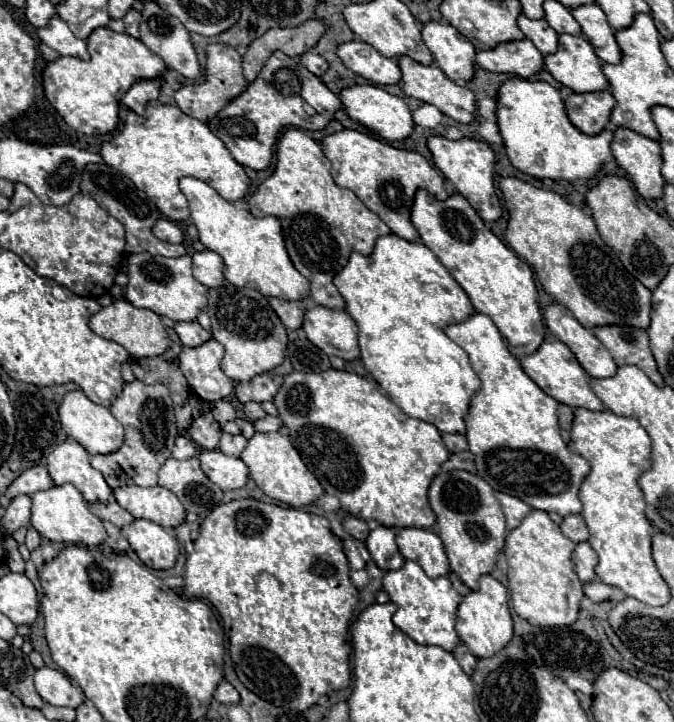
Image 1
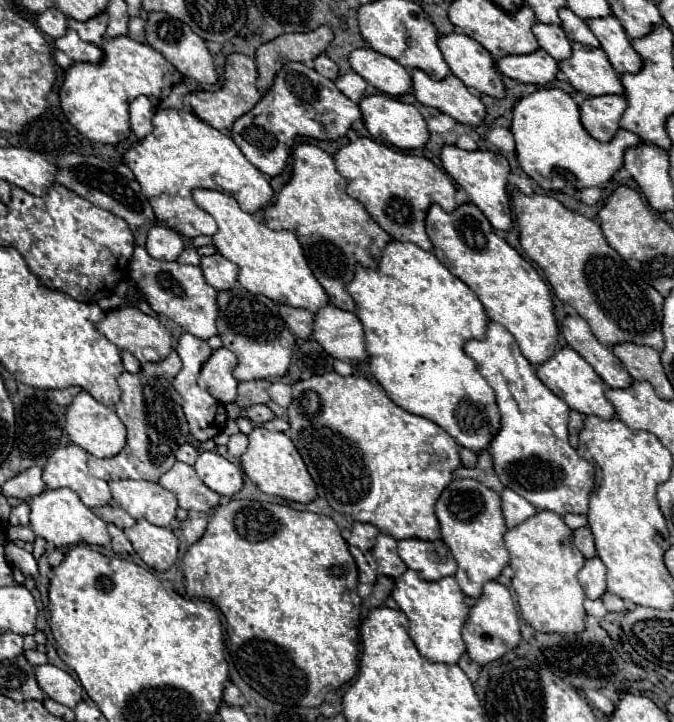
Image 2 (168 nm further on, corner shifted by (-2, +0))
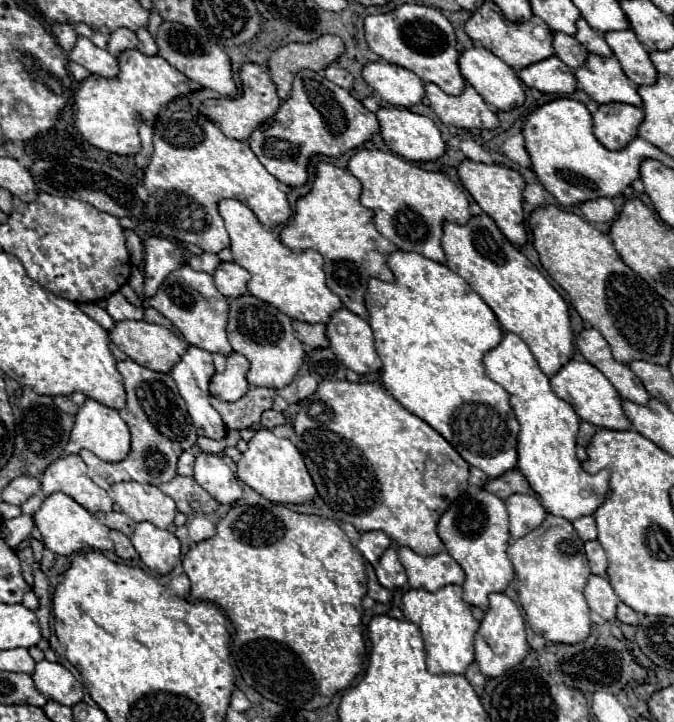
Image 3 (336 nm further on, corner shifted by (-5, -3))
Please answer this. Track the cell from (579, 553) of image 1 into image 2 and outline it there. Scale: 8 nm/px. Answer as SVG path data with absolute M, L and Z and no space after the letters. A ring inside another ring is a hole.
M599 557L587 559L577 577L579 577L579 583L585 589L585 595L589 599L599 599L607 591L605 565L603 565L603 561Z

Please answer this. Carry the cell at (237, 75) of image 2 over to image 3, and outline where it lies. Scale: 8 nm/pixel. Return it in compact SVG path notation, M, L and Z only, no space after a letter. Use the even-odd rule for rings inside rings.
M244 64L240 70L240 78L242 78L242 96L238 98L220 98L214 100L212 106L206 108L206 116L216 122L220 126L220 130L234 140L248 140L250 134L256 130L256 126L264 124L266 120L272 118L272 114L276 114L276 110L280 108L280 98L276 94L276 86L270 78L268 68L258 66L258 64Z

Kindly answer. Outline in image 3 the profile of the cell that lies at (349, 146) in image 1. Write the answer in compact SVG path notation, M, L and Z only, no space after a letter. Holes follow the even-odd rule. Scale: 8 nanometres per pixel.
M358 150L348 162L348 170L362 182L360 202L374 210L374 224L382 236L402 252L416 252L440 264L446 262L442 250L444 222L466 224L470 220L468 198L460 186L440 172L426 172L414 162L382 150Z

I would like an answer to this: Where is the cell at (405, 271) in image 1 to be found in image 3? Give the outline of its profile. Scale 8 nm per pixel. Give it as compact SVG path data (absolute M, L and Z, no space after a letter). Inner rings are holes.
M396 250L388 258L388 266L396 282L388 284L372 278L366 292L366 308L374 330L376 352L384 364L384 388L414 416L430 424L442 434L452 448L470 464L486 472L488 478L498 478L516 468L516 442L520 424L512 416L510 394L486 376L482 358L502 340L502 326L492 308L448 266L428 260L414 252Z

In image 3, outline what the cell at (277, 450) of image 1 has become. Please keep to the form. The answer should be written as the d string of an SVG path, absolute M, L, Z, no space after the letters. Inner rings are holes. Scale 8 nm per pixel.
M258 428L254 432L254 438L248 442L248 450L236 462L236 476L270 502L304 504L316 496L314 482L298 448L286 438L276 438L268 428Z

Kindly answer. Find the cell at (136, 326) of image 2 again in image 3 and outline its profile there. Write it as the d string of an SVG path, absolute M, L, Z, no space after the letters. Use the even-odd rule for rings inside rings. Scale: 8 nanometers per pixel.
M122 320L116 322L116 326L110 330L110 340L136 364L154 370L154 372L170 372L172 366L182 358L184 350L188 348L188 344L184 340L180 340L174 332L170 332L164 326L158 324L150 324L144 320Z

